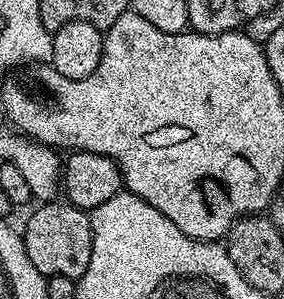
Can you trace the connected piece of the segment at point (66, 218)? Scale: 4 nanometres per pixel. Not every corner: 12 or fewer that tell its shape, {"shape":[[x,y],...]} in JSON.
{"shape":[[46,200],[21,231],[36,272],[79,279],[90,215]]}

